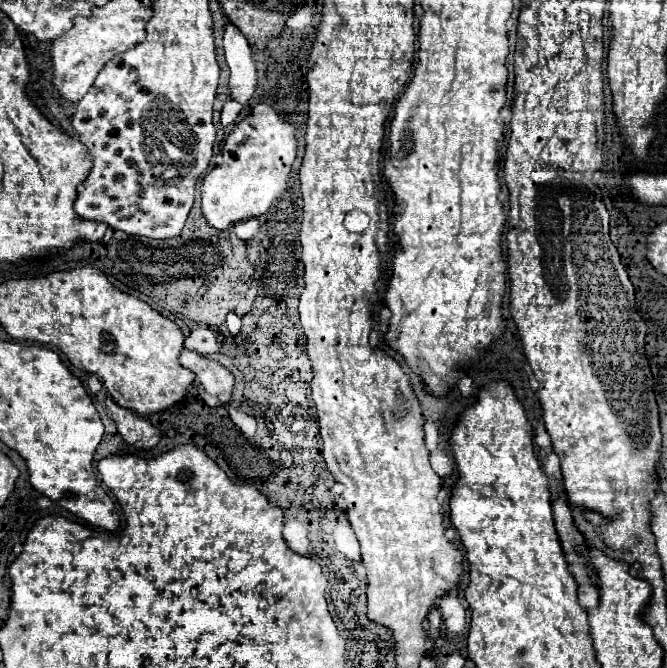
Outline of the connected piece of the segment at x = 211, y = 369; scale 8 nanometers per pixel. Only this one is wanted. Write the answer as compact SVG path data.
M188 348L182 350L180 364L190 368L196 374L194 386L198 390L198 396L208 406L220 406L220 404L230 402L234 376L228 368L224 368L220 362L216 362L212 358L204 358L198 352L192 352Z

